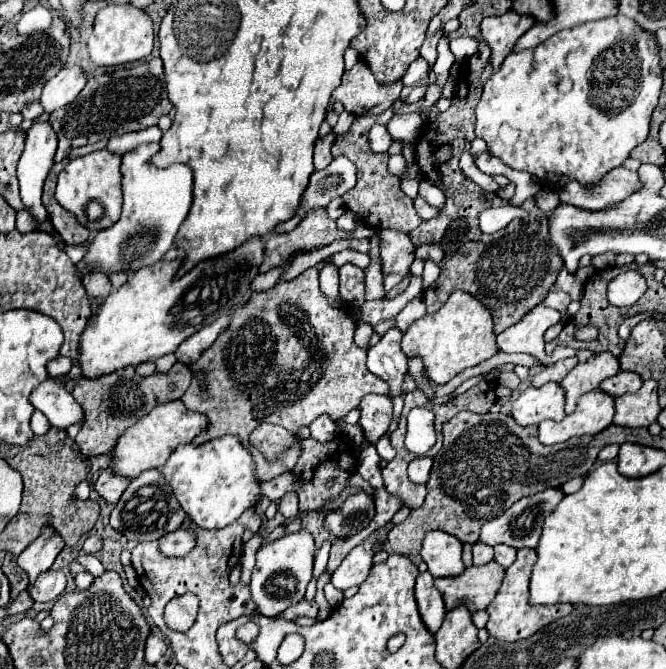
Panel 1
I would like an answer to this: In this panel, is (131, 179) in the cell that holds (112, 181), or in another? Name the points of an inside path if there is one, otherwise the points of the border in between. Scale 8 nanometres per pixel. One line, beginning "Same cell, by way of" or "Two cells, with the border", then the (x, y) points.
Two cells, with the border (92, 231), (110, 227), (111, 224), (117, 222), (119, 216), (121, 215), (121, 208), (123, 205), (122, 174), (120, 169), (121, 155)

